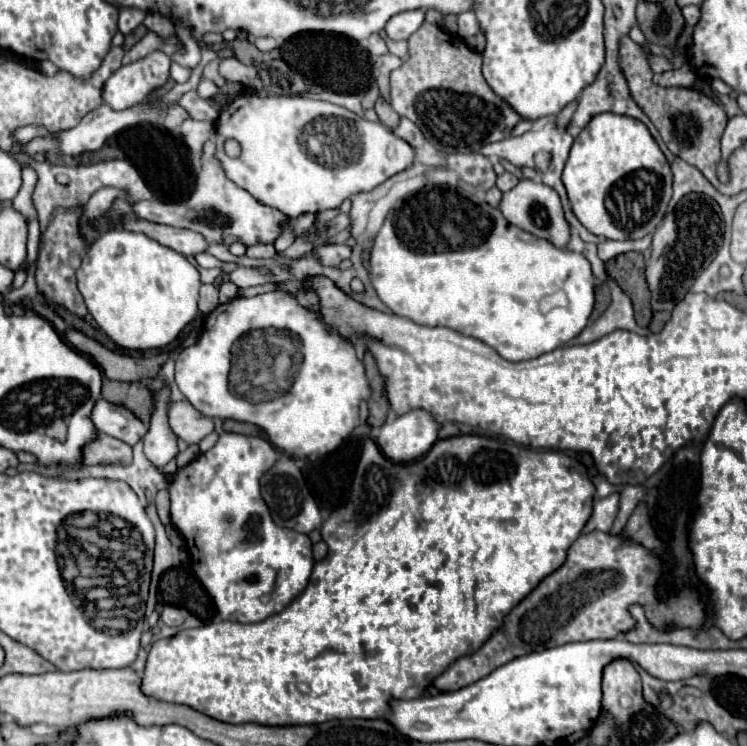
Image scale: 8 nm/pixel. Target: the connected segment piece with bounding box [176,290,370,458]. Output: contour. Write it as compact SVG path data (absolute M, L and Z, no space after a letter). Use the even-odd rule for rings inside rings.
M276 290L276 292L258 294L254 298L234 298L232 302L220 304L216 310L212 310L210 316L206 318L204 328L206 330L202 332L200 340L194 346L184 348L176 358L176 384L180 392L186 396L186 400L204 416L234 418L240 422L256 424L268 434L268 440L276 450L284 452L286 456L294 456L294 458L306 458L312 452L330 454L334 448L342 444L346 434L350 434L358 426L360 422L358 402L370 396L368 380L364 374L364 364L356 358L354 346L350 342L346 342L338 334L334 334L334 340L332 340L332 332L328 330L328 324L324 324L320 314L300 306L292 294ZM258 328L286 328L290 332L296 332L302 340L302 354L304 354L302 372L298 374L294 386L286 394L274 398L272 404L252 404L248 400L240 400L238 396L232 396L232 392L228 390L228 372L232 368L232 344L244 332L258 330Z

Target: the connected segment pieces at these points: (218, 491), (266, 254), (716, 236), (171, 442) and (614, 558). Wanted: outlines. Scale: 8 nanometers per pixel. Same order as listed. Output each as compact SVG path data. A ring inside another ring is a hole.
M222 434L218 442L196 460L178 468L168 484L170 492L170 518L184 536L194 574L212 596L218 616L234 622L260 622L290 604L308 584L312 574L314 556L312 542L306 534L288 532L278 528L260 492L260 478L276 464L278 452L258 436Z
M256 244L256 246L250 246L246 250L246 256L248 258L264 258L264 260L272 260L276 258L276 250L272 244Z
M704 194L684 196L672 214L666 216L664 224L654 232L652 238L652 258L646 266L646 280L650 286L652 310L672 310L672 306L682 300L684 292L692 280L714 260L716 252L722 246L724 238L724 220L716 200Z
M160 384L154 390L154 396L156 396L156 408L150 418L148 434L144 436L142 442L144 442L144 454L152 462L152 466L162 468L178 454L178 446L176 446L176 436L168 428L168 418L166 418L166 410L170 402L168 388Z
M604 532L580 534L578 540L568 548L566 562L556 572L548 574L510 610L502 626L492 632L478 652L454 660L434 680L434 688L440 692L452 692L478 682L498 666L504 666L506 662L524 654L554 648L566 642L616 638L626 634L634 630L634 618L628 612L630 604L640 604L646 610L648 621L654 626L672 622L676 626L700 628L704 622L704 604L698 600L696 592L680 588L678 596L674 594L670 600L658 602L654 586L660 572L662 566L658 558L652 556L644 546L632 544L632 540Z

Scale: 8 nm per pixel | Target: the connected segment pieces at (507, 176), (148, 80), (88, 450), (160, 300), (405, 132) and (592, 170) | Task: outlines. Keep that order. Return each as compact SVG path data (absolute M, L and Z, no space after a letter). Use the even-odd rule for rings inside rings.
M504 172L504 174L498 176L498 180L496 180L496 188L500 188L502 192L512 190L516 184L518 184L518 178L516 178L514 174L510 174L510 172Z
M152 52L144 60L122 66L104 82L104 102L114 110L126 110L142 104L168 82L170 62L172 60L164 56L164 52Z
M98 434L98 438L84 448L84 462L88 466L94 464L130 464L132 462L132 446L116 440L112 436Z
M122 228L108 230L100 234L88 248L82 258L82 266L76 272L78 290L84 296L86 308L96 320L96 324L122 348L128 350L150 350L168 346L180 330L192 322L198 314L198 290L200 274L194 264L190 264L182 254L164 248L156 240L150 240L146 234L128 232Z
M402 118L400 124L398 124L392 132L394 132L398 138L406 140L408 144L412 144L414 148L420 148L420 146L424 144L424 136L422 136L420 128L418 128L412 120L408 120L408 118Z
M604 112L594 116L574 138L562 174L570 206L580 224L608 240L652 234L672 198L672 172L656 140L640 120Z

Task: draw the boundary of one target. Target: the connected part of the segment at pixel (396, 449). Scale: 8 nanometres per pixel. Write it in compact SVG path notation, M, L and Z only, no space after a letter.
M412 410L388 420L376 438L380 452L394 462L412 462L422 458L436 442L440 426L424 410Z

